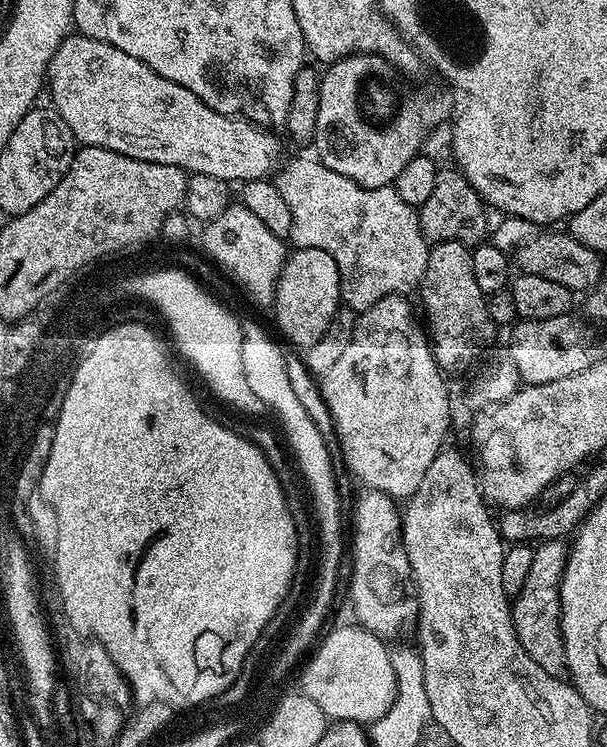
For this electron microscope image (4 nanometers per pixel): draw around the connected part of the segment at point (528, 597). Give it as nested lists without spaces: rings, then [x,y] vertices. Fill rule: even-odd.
[[[546,540],[537,543],[534,548],[534,563],[530,565],[530,575],[520,587],[520,593],[511,601],[510,611],[514,630],[518,634],[518,642],[522,642],[522,650],[559,680],[568,676],[566,654],[560,629],[560,583],[566,570],[569,545],[564,540]]]

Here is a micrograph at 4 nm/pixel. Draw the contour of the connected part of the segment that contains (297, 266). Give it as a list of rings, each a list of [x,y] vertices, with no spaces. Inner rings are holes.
[[[296,248],[285,259],[276,283],[274,313],[280,332],[296,350],[307,350],[328,333],[328,327],[342,308],[340,299],[340,275],[338,266],[326,250]]]

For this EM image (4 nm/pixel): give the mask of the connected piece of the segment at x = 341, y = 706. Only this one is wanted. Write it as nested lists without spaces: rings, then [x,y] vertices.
[[[359,626],[336,628],[320,644],[304,668],[302,691],[327,714],[329,721],[349,720],[370,726],[396,697],[396,675],[389,645],[381,637]]]

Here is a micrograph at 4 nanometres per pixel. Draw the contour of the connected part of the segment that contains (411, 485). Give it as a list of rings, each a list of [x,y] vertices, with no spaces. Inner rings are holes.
[[[403,295],[387,296],[378,302],[374,302],[374,306],[370,306],[366,311],[359,313],[356,318],[356,325],[352,327],[346,350],[342,350],[342,354],[338,357],[338,363],[331,370],[326,370],[326,374],[319,381],[321,396],[332,415],[333,426],[336,427],[337,438],[344,455],[347,471],[359,483],[361,480],[365,489],[381,492],[393,498],[410,497],[414,494],[414,490],[418,490],[418,486],[422,486],[422,478],[426,475],[426,469],[430,467],[430,462],[434,462],[436,455],[445,447],[444,439],[447,438],[448,427],[452,424],[452,404],[448,401],[448,388],[444,385],[445,373],[440,371],[435,357],[432,356],[432,346],[421,321],[420,324],[416,321],[411,306],[404,300],[407,299]]]

